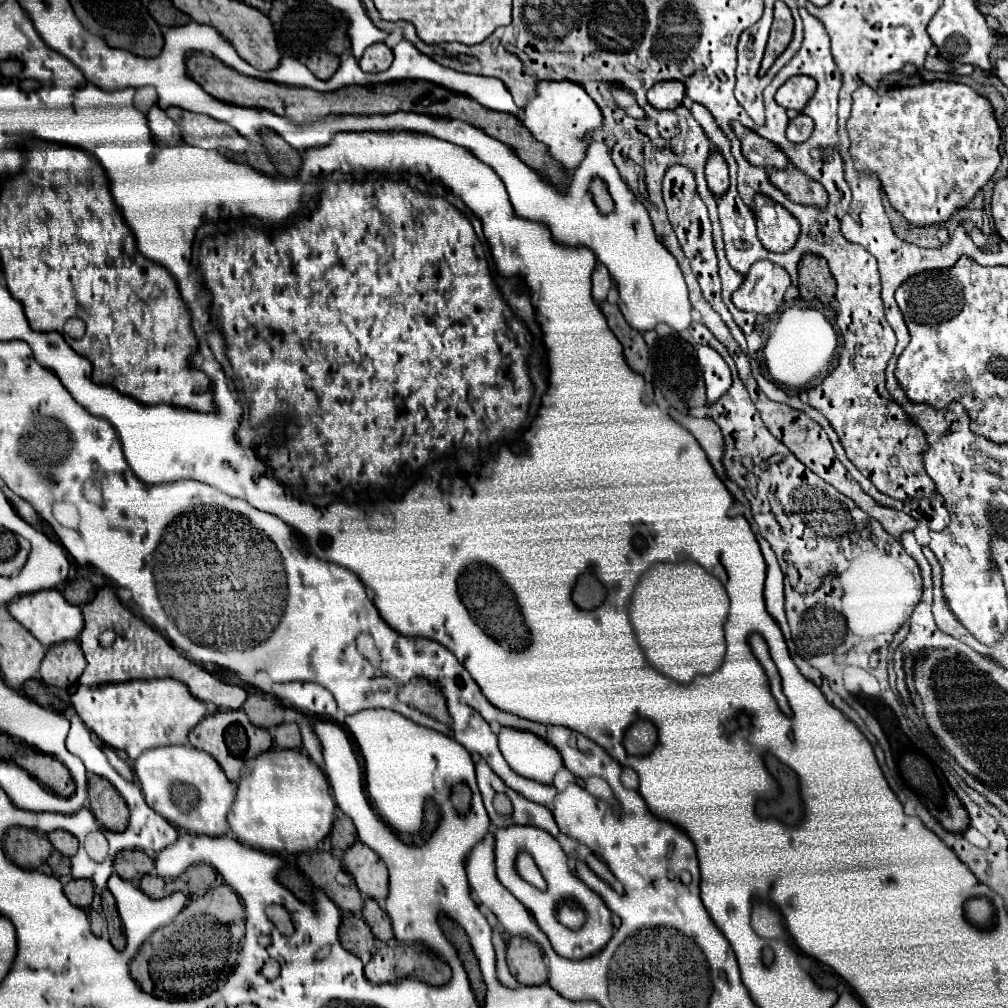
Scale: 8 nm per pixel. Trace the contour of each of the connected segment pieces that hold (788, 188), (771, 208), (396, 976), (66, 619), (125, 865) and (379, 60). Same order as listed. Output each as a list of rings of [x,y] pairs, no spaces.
[[[772,170],[768,172],[768,178],[778,190],[782,190],[796,204],[818,208],[828,204],[826,190],[800,170]]]
[[[762,194],[756,196],[754,210],[759,212],[756,219],[757,236],[766,250],[788,252],[798,240],[800,226],[796,222],[796,218],[792,218],[792,214],[788,214],[788,210],[784,210],[776,203],[768,204],[768,202],[770,200],[764,198]]]
[[[394,942],[372,956],[364,966],[364,974],[372,984],[388,984],[412,976],[428,986],[444,986],[450,980],[450,966],[430,952],[420,950],[420,946]]]
[[[42,590],[36,594],[26,594],[26,596],[14,598],[8,604],[8,610],[36,640],[40,640],[48,648],[54,644],[60,644],[60,642],[78,640],[78,636],[84,628],[82,610],[78,606],[68,604],[58,590]]]
[[[124,850],[114,860],[114,870],[124,880],[140,880],[144,874],[154,872],[154,858],[150,858],[142,850]]]
[[[372,44],[364,50],[360,68],[364,72],[384,72],[392,64],[392,60],[394,60],[392,50],[386,44]]]

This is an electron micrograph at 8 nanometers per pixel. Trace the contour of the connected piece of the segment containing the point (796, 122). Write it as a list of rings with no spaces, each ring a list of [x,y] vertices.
[[[796,116],[796,118],[790,120],[790,124],[788,124],[786,138],[788,138],[790,142],[798,144],[798,142],[808,140],[810,134],[812,134],[812,130],[814,130],[814,122],[812,122],[812,118],[808,118],[808,116]]]

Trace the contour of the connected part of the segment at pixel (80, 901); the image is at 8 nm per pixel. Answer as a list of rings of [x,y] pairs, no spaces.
[[[70,880],[66,886],[64,886],[64,894],[66,898],[78,906],[78,908],[86,908],[92,904],[92,898],[94,898],[94,884],[88,882],[88,880]]]

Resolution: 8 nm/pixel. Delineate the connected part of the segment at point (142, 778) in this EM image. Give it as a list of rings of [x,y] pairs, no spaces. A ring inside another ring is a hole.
[[[164,746],[146,750],[134,762],[134,772],[148,806],[168,818],[172,826],[190,834],[204,834],[212,838],[228,834],[230,828],[226,816],[234,802],[236,790],[220,766],[216,766],[216,760],[208,758],[202,750],[192,750],[192,746]]]

